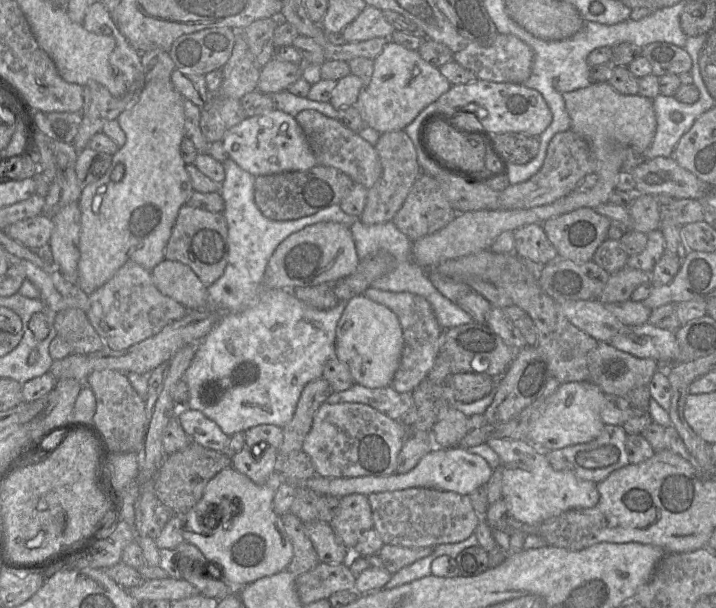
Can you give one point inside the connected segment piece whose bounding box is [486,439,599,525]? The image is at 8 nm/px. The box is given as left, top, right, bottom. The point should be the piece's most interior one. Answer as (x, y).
(533, 490)

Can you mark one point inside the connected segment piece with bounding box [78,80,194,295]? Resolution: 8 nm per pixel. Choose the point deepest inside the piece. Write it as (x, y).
(128, 214)

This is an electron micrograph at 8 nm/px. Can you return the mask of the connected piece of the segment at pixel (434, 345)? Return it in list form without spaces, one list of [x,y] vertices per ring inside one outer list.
[[[369,287],[362,294],[392,310],[398,317],[404,339],[401,360],[391,387],[399,393],[411,393],[425,379],[440,352],[443,329],[427,299],[411,292],[391,292]]]

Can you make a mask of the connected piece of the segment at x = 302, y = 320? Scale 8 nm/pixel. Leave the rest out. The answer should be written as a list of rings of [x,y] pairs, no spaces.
[[[230,157],[227,158],[222,163],[222,165],[225,170],[225,179],[220,185],[220,194],[225,202],[225,209],[223,211],[223,214],[228,226],[228,263],[226,265],[223,275],[214,284],[207,288],[209,309],[217,310],[221,314],[221,319],[218,324],[210,331],[210,333],[197,344],[197,350],[191,361],[191,364],[183,375],[183,379],[188,385],[189,399],[185,406],[179,407],[188,407],[190,409],[202,412],[207,418],[214,421],[226,435],[232,436],[237,432],[245,432],[246,430],[261,424],[272,424],[283,428],[291,421],[303,388],[310,381],[321,378],[326,362],[329,359],[336,357],[336,326],[348,301],[341,300],[334,308],[329,310],[318,310],[298,299],[294,294],[294,289],[267,288],[263,284],[263,276],[274,251],[276,250],[278,245],[288,236],[302,230],[306,226],[313,225],[319,222],[336,222],[350,228],[350,226],[357,219],[359,219],[359,217],[346,214],[341,209],[340,205],[332,205],[320,210],[313,215],[295,220],[275,221],[268,219],[261,213],[254,200],[255,176],[243,170]]]

